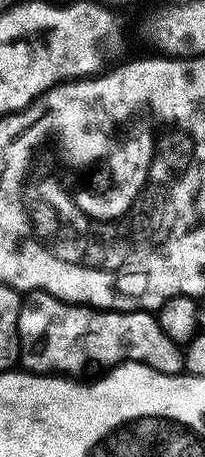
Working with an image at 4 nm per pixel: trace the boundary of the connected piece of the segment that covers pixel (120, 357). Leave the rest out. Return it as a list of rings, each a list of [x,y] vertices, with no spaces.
[[[29,291],[23,296],[18,317],[20,334],[20,362],[23,370],[42,375],[57,374],[61,377],[80,377],[87,367],[97,363],[100,369],[119,367],[121,363],[145,363],[163,375],[178,375],[185,370],[184,351],[181,344],[170,341],[162,333],[155,314],[151,311],[102,311],[78,303],[67,303],[48,291]]]

